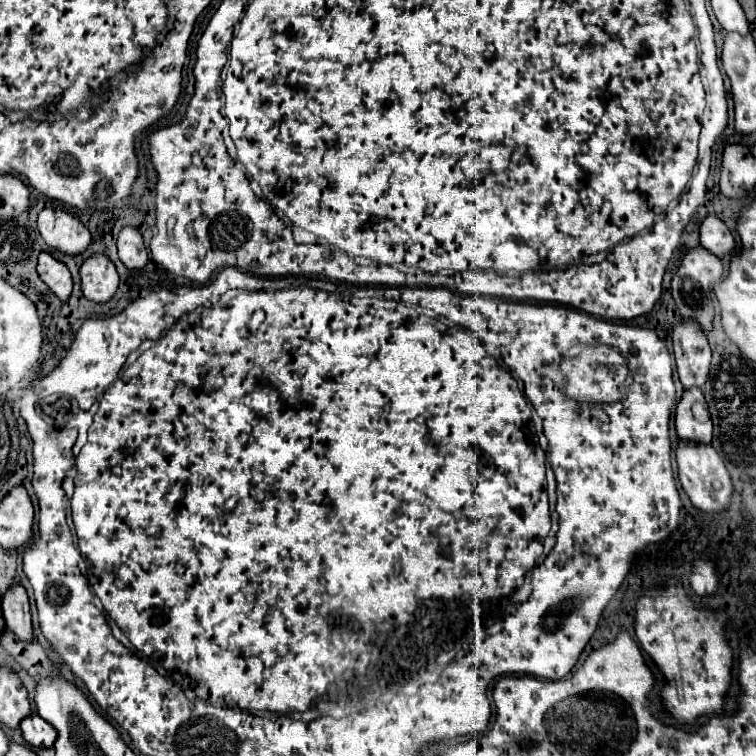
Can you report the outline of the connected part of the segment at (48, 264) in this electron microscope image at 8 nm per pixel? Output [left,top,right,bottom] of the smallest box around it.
[38,253,72,301]

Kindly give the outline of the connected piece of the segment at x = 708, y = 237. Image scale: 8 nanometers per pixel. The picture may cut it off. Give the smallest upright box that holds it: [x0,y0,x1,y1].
[700,215,736,257]

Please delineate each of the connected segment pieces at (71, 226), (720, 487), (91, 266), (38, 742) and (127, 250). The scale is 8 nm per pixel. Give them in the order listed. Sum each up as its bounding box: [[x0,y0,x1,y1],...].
[[38,209,90,255],[676,439,732,513],[80,253,118,303],[20,713,56,749],[118,227,148,269]]

